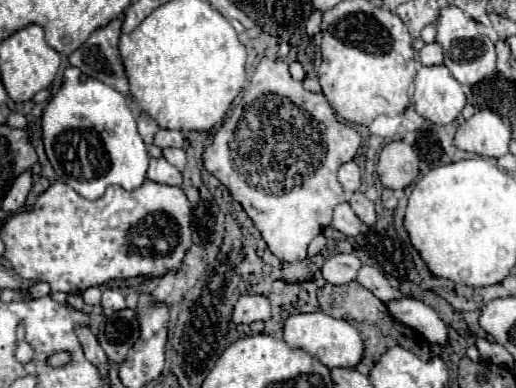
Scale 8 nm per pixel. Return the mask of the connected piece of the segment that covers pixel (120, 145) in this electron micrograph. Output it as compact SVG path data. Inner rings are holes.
M67 66L59 92L43 112L41 126L45 152L55 174L83 198L101 198L109 184L119 184L125 190L135 190L143 184L149 154L137 132L135 114L127 98L101 80Z

